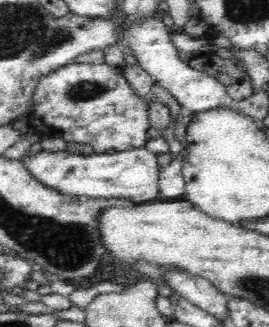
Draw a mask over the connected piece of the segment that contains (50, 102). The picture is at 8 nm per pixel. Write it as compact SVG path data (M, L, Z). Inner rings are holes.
M73 63L67 67L59 67L57 71L51 71L41 77L39 87L35 89L31 101L35 107L31 109L31 129L41 133L41 137L61 137L65 141L77 141L87 143L95 149L95 153L105 153L109 149L117 151L131 151L141 149L147 145L149 129L151 129L151 111L153 111L153 97L141 97L129 81L121 73L123 69L117 69L109 63Z

